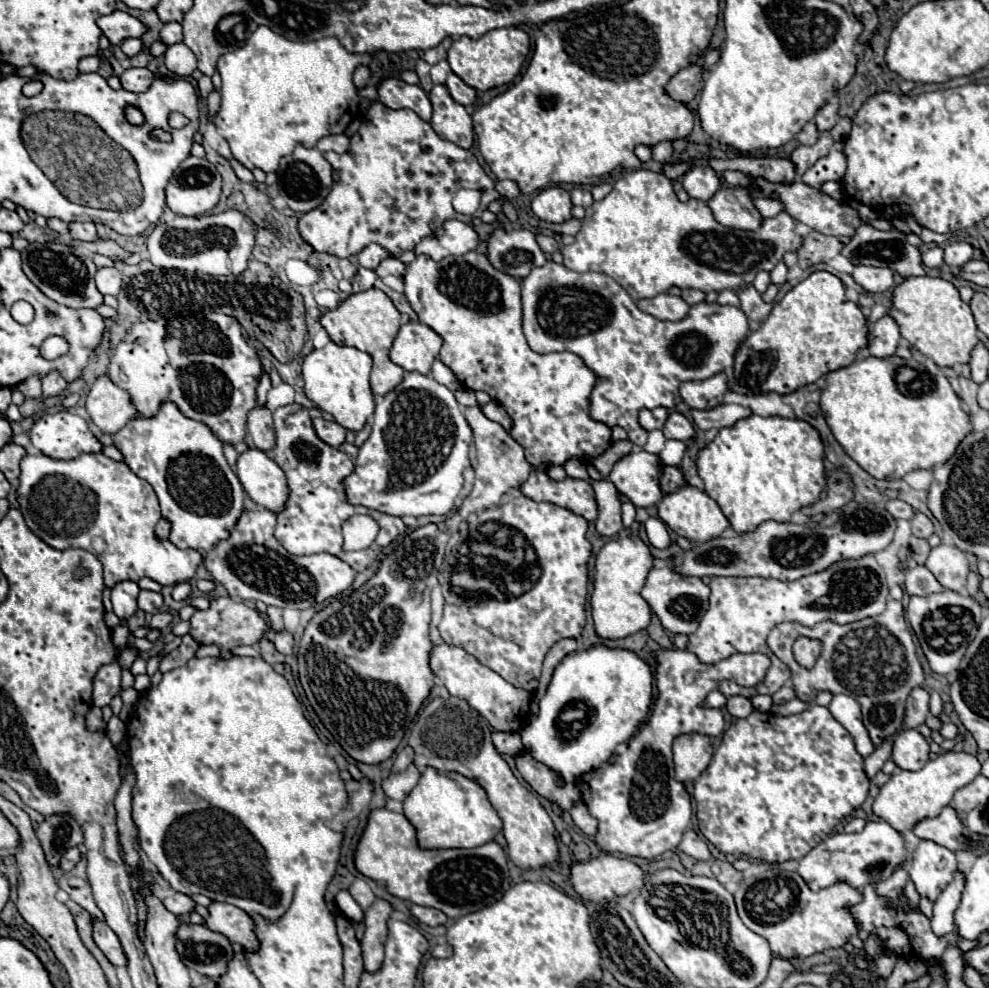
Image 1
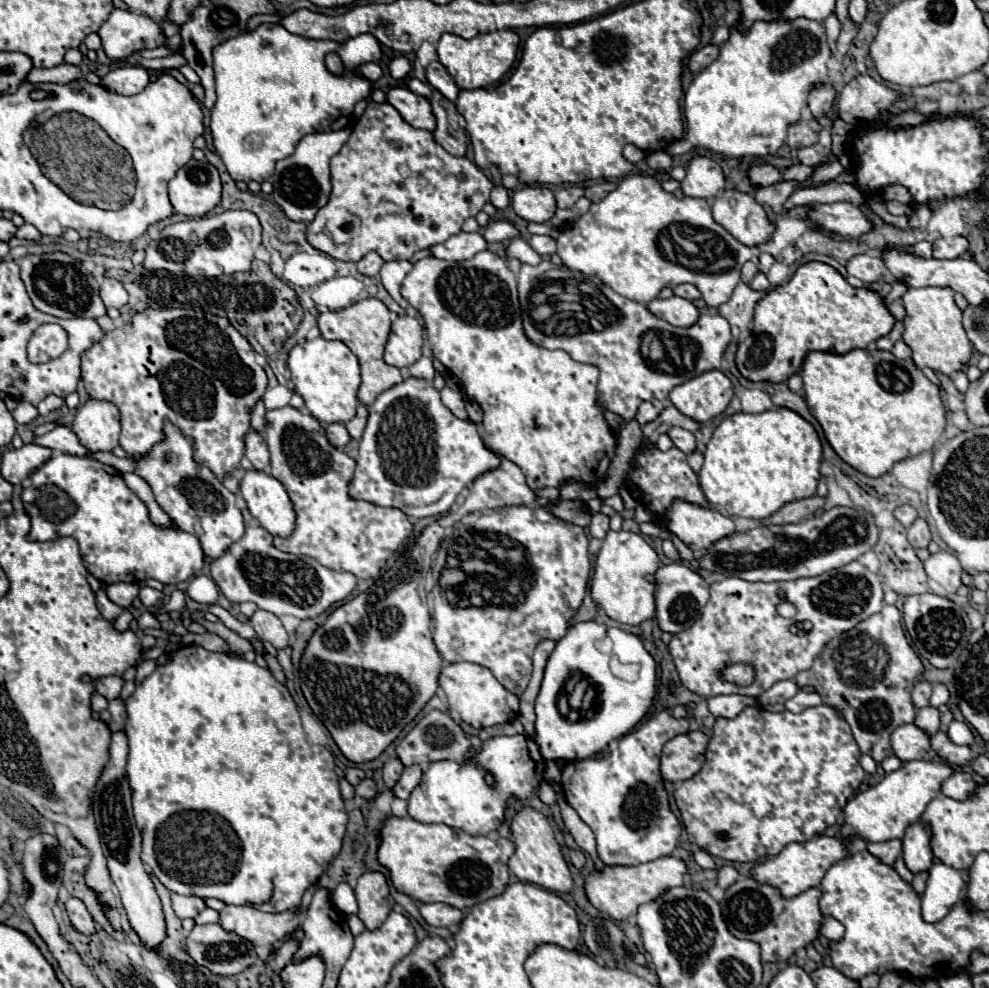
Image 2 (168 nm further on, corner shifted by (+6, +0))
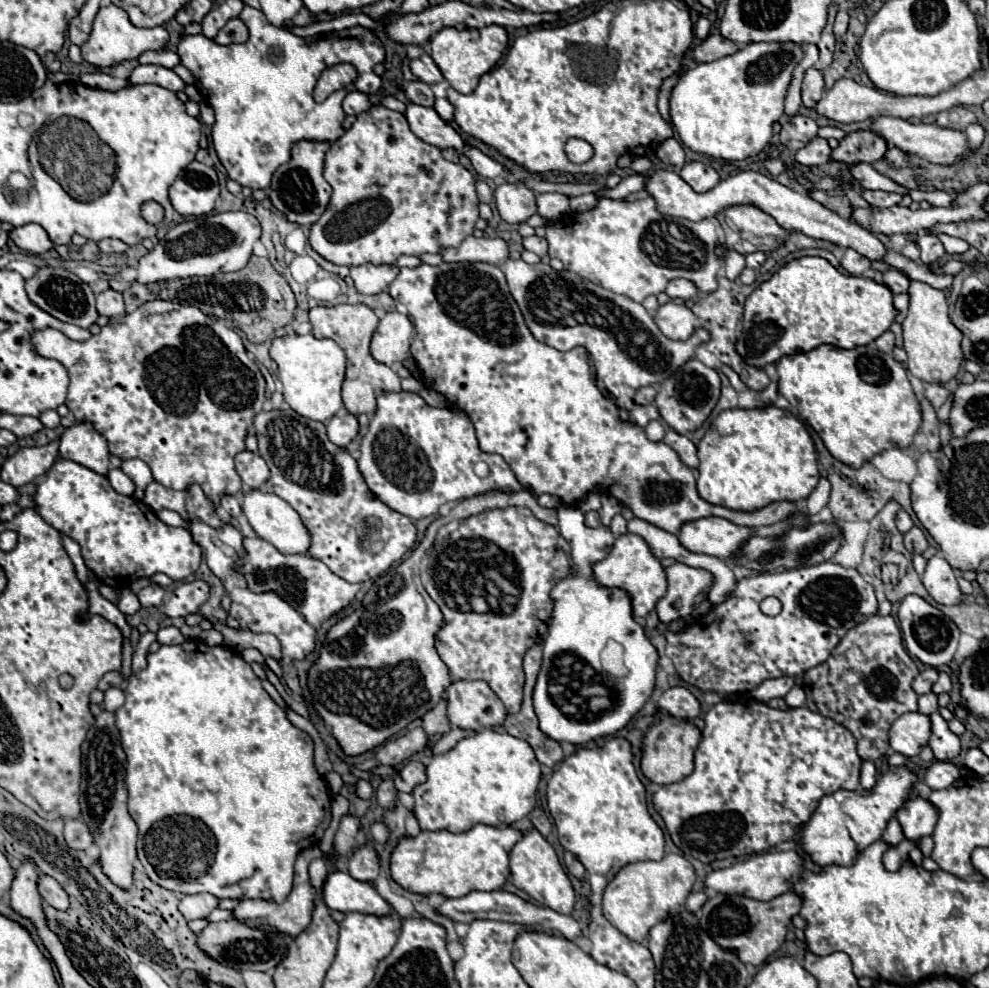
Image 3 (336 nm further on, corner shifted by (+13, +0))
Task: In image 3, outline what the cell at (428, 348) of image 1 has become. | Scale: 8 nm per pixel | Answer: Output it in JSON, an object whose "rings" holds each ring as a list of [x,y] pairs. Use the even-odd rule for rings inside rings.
{"rings":[[[396,311],[386,313],[370,343],[372,357],[384,365],[404,361],[410,353],[412,333],[414,333],[414,325],[410,323],[408,315]]]}

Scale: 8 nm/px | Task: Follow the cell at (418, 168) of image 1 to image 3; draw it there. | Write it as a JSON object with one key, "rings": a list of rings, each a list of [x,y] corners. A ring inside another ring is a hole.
{"rings":[[[372,105],[368,111],[356,115],[356,121],[354,125],[338,139],[332,143],[330,151],[326,153],[326,159],[324,159],[324,175],[326,175],[326,181],[332,185],[334,193],[330,197],[330,203],[326,207],[326,211],[322,213],[322,217],[310,227],[310,245],[316,253],[320,253],[324,259],[328,259],[330,263],[334,265],[362,265],[362,263],[374,263],[374,265],[390,265],[394,263],[400,255],[422,255],[422,253],[440,253],[440,249],[444,247],[458,247],[464,237],[468,237],[472,231],[474,231],[474,223],[478,219],[478,197],[476,197],[476,179],[472,177],[472,173],[464,167],[464,165],[456,165],[452,161],[446,161],[440,153],[438,147],[422,141],[420,137],[416,137],[408,123],[406,123],[406,117],[398,111],[390,111],[382,105]]]}

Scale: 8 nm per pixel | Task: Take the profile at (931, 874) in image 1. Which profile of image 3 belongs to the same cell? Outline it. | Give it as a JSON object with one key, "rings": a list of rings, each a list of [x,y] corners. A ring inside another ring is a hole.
{"rings":[[[914,797],[914,799],[906,801],[906,805],[902,809],[898,809],[896,819],[902,825],[904,837],[918,845],[922,837],[932,835],[934,823],[938,819],[938,811],[934,811],[934,807],[930,807],[930,803],[926,803],[926,799]]]}

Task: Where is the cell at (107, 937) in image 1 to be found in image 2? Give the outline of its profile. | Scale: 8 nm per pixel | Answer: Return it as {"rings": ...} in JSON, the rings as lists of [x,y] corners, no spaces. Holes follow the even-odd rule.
{"rings":[[[69,897],[65,901],[65,909],[67,909],[67,915],[73,923],[73,927],[85,935],[91,935],[95,933],[95,925],[93,925],[93,917],[89,915],[87,907],[81,903],[81,899],[77,897]]]}

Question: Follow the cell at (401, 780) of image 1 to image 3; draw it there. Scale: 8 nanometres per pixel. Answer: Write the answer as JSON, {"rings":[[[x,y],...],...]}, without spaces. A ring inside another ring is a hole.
{"rings":[[[408,761],[394,777],[396,789],[404,793],[412,793],[412,789],[422,781],[426,781],[426,767],[418,761]]]}

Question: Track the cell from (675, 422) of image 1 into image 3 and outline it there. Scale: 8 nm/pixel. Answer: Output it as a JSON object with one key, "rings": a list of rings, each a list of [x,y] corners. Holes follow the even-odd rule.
{"rings":[[[666,427],[664,443],[666,443],[666,445],[670,445],[670,447],[680,455],[680,459],[682,459],[682,463],[684,463],[684,465],[688,465],[688,467],[698,467],[696,447],[694,447],[694,443],[692,443],[686,435],[676,433],[674,429]]]}

